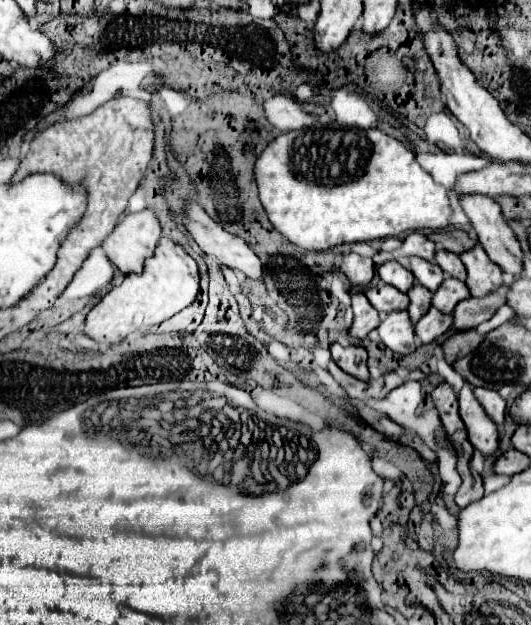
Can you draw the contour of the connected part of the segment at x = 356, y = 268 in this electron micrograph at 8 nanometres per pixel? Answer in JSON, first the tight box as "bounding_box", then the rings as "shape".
{"bounding_box":[339,252,375,286],"shape":[[[351,252],[343,258],[339,270],[347,276],[347,280],[353,286],[367,286],[373,280],[375,264],[373,264],[371,258],[365,258],[365,256],[359,256],[359,254]]]}

